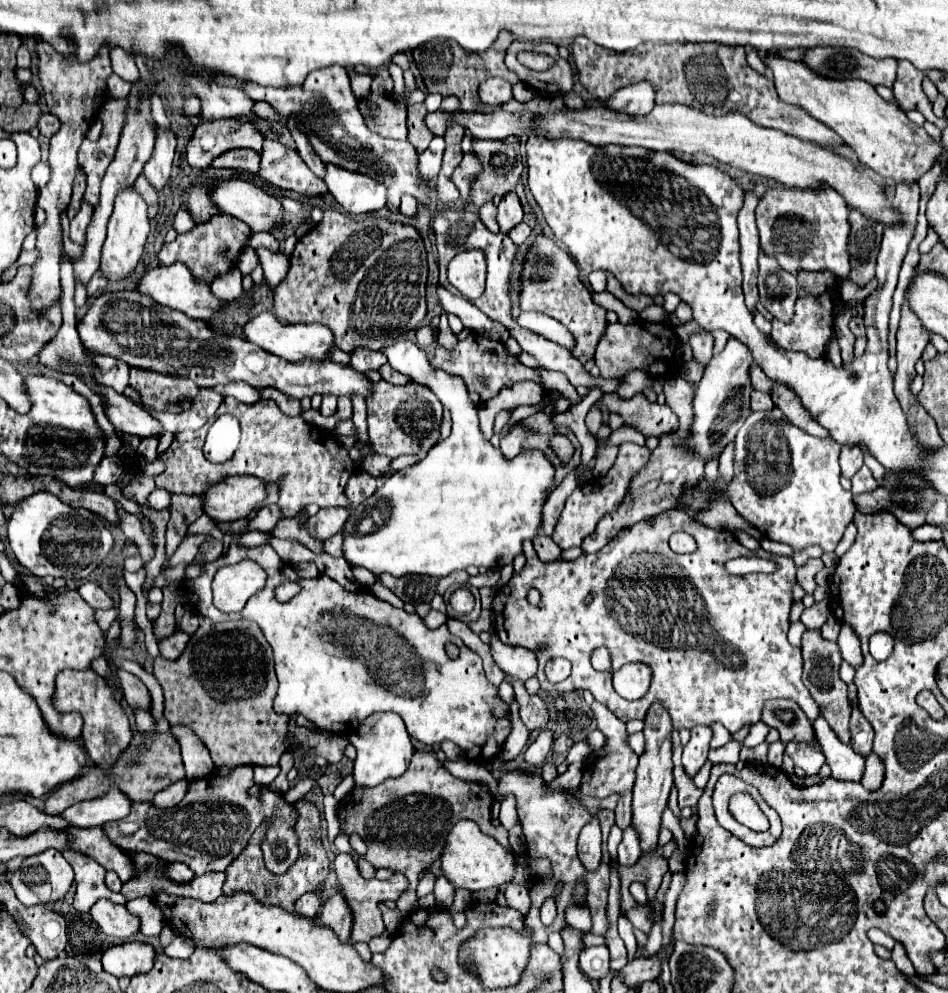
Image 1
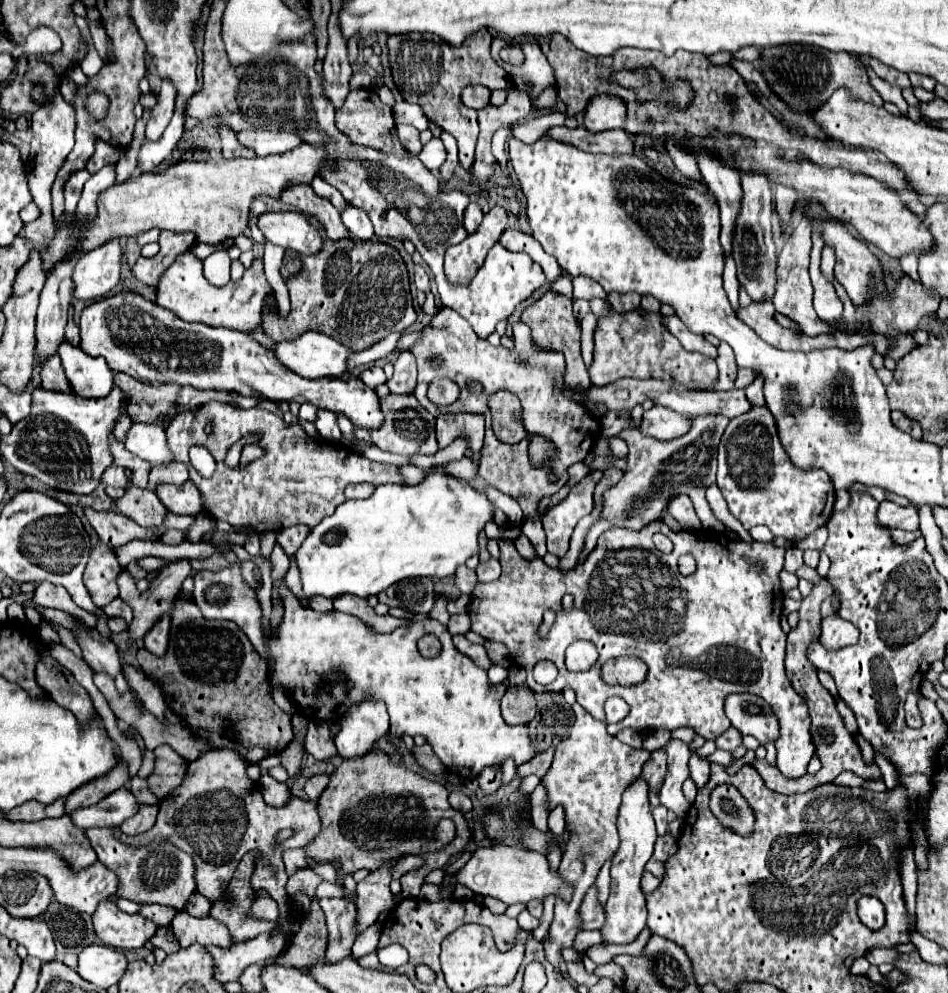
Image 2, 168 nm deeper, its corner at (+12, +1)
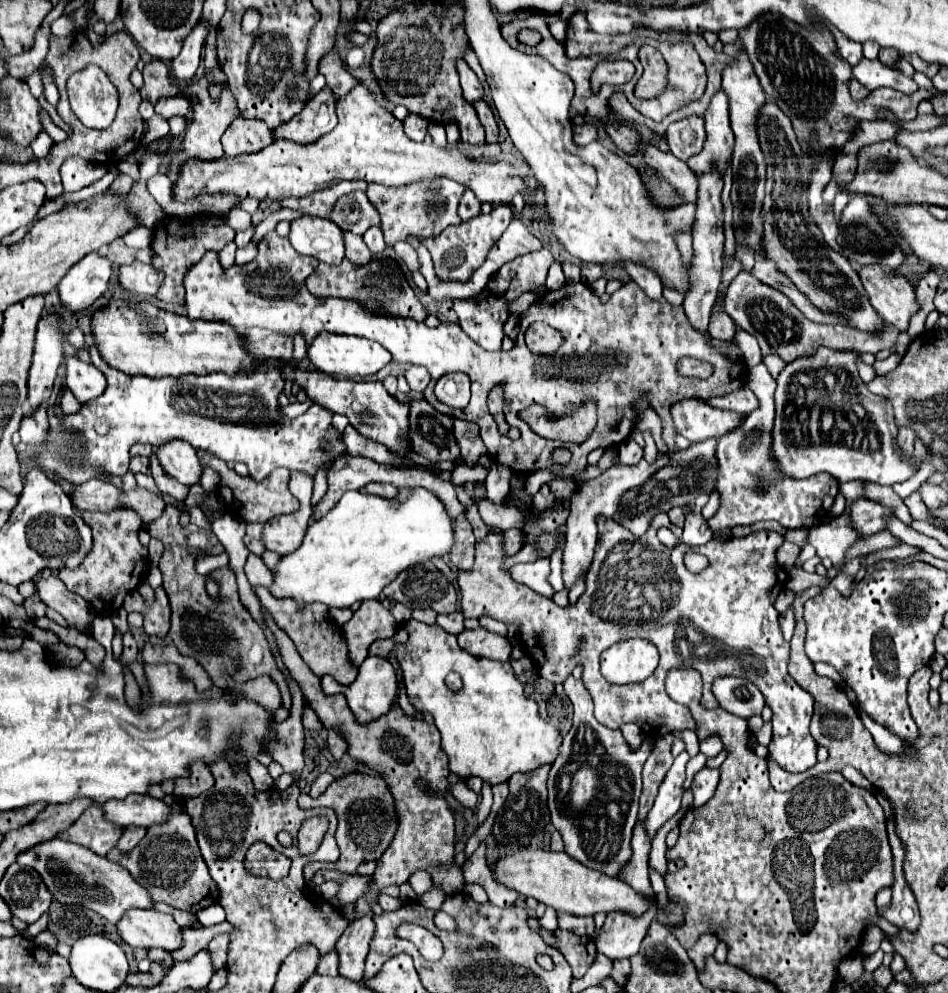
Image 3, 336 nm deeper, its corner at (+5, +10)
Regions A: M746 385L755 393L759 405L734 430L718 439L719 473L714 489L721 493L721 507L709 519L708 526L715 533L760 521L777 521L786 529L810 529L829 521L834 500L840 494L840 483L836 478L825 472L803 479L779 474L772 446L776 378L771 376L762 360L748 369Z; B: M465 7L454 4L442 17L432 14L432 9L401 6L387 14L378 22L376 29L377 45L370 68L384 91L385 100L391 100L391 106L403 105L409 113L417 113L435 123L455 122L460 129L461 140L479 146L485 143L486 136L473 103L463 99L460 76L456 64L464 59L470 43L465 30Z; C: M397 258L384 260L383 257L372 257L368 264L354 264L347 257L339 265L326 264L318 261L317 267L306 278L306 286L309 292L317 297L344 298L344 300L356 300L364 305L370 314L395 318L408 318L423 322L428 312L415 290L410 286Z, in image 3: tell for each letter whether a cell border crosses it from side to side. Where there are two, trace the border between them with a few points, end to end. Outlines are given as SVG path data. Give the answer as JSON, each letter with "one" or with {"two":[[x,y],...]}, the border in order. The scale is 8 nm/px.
{"A":"one","B":"one","C":"one"}

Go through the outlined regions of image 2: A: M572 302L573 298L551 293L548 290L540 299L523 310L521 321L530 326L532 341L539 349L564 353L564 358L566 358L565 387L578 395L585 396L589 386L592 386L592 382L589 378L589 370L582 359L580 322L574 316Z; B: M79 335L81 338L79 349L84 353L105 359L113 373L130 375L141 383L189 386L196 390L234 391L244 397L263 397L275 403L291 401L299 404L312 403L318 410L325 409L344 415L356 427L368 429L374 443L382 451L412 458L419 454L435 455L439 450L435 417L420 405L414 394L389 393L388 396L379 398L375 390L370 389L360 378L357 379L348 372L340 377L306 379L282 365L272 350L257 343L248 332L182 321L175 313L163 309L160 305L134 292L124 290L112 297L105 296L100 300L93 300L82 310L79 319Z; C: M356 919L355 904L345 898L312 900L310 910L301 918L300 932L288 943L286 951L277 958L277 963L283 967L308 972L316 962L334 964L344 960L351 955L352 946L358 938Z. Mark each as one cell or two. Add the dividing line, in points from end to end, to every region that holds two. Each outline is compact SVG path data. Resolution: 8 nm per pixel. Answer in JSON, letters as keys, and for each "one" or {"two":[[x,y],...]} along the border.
{"A":"one","B":{"two":[[379,398],[379,407],[384,419],[378,427],[369,430]]},"C":{"two":[[319,901],[319,907],[323,912],[328,933],[322,960]]}}

